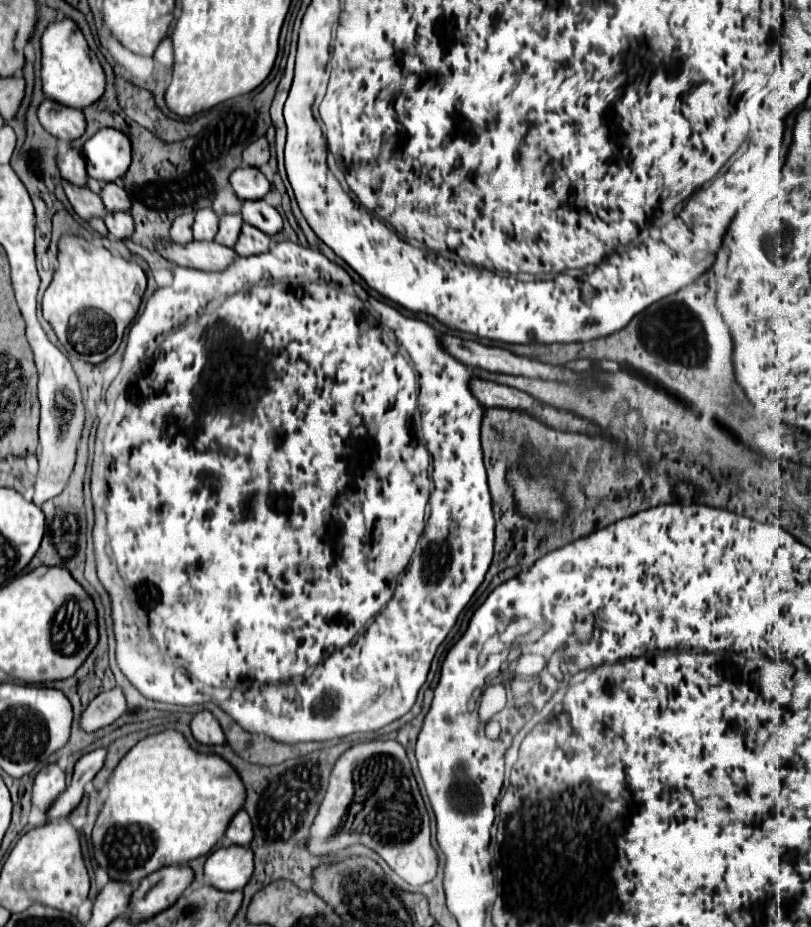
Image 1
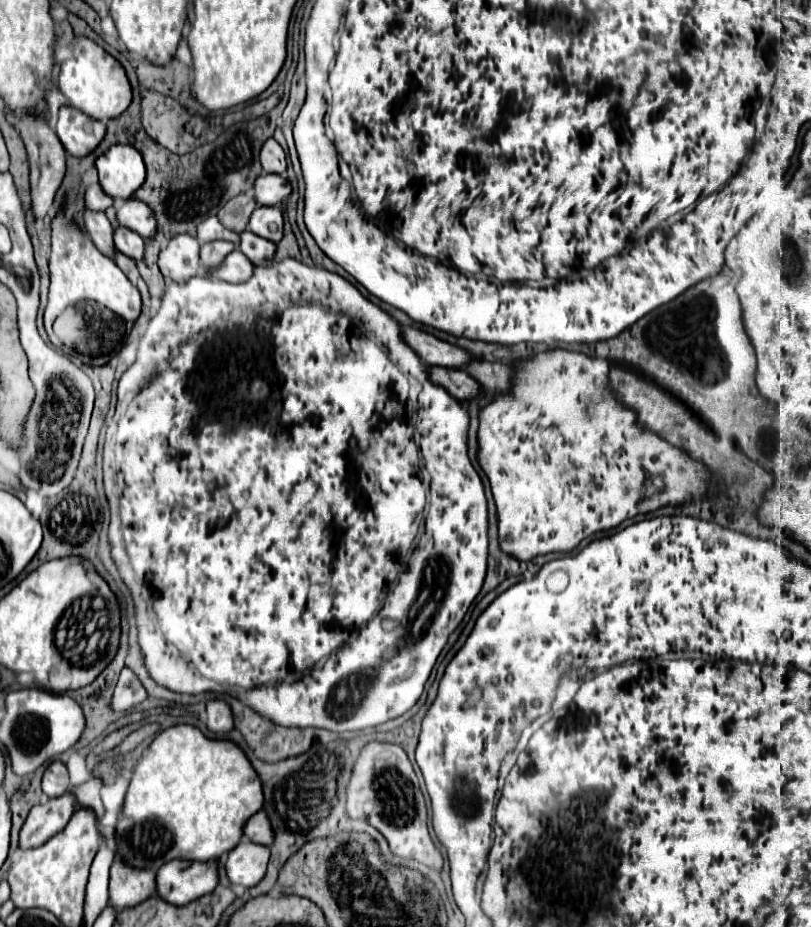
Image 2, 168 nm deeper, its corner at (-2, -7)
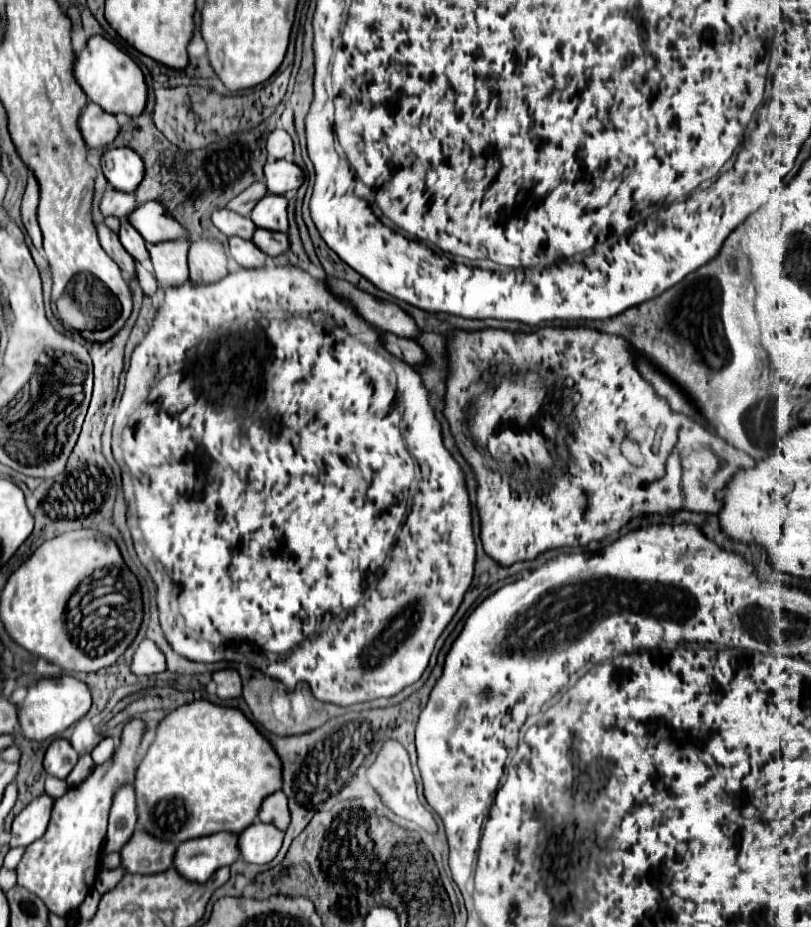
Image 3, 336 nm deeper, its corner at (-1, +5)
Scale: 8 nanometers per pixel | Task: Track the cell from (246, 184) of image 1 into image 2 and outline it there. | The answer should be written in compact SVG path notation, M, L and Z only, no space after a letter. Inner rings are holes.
M272 173L272 175L260 175L260 179L256 179L254 193L258 205L278 205L292 193L292 187L286 177Z

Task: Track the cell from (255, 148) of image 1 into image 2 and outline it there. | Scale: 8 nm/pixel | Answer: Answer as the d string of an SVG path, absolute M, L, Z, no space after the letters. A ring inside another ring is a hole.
M268 139L264 143L260 151L260 163L266 173L286 173L286 153L274 139Z

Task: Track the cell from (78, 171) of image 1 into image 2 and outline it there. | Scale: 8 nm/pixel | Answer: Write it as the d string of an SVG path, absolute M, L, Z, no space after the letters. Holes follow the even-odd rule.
M92 185L86 189L86 207L90 211L106 211L114 205L114 199L102 191L100 185Z

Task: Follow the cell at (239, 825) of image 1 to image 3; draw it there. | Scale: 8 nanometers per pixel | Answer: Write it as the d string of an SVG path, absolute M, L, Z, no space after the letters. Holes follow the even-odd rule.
M275 791L273 795L265 797L259 809L259 821L271 823L277 829L285 831L289 825L289 809L287 809L287 797L283 791Z

